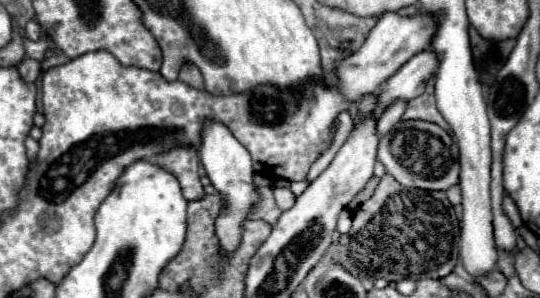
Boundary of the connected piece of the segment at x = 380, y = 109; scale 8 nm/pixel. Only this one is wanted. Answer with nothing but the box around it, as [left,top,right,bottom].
[372,50,436,120]

